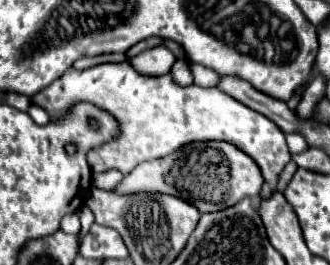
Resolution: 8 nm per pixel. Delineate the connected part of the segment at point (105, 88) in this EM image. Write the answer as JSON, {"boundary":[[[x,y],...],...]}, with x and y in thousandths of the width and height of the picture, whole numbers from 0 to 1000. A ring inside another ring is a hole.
{"boundary":[[[391,230],[318,238],[258,268],[215,253],[124,351],[100,358],[94,389],[130,404],[148,457],[191,449],[233,389],[276,389],[324,419],[361,464],[361,509],[342,532],[282,555],[264,577],[264,615],[282,653],[355,638],[385,660],[421,615],[518,585],[548,547],[652,525],[694,532],[773,600],[803,668],[791,743],[815,743],[839,706],[845,653],[882,608],[864,502],[809,442],[761,419],[670,336],[615,336],[603,321],[548,328],[512,275],[488,291],[427,283]]]}

